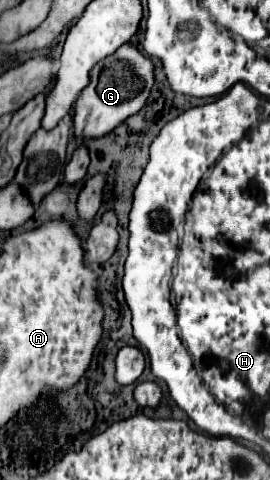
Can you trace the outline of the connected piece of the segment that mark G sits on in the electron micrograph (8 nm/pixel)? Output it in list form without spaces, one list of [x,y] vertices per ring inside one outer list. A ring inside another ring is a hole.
[[[124,44],[116,54],[104,58],[90,74],[90,84],[78,96],[74,104],[74,120],[72,120],[72,134],[78,140],[102,138],[104,134],[112,132],[118,124],[122,124],[128,116],[136,114],[154,84],[152,62],[138,52],[134,46]]]

